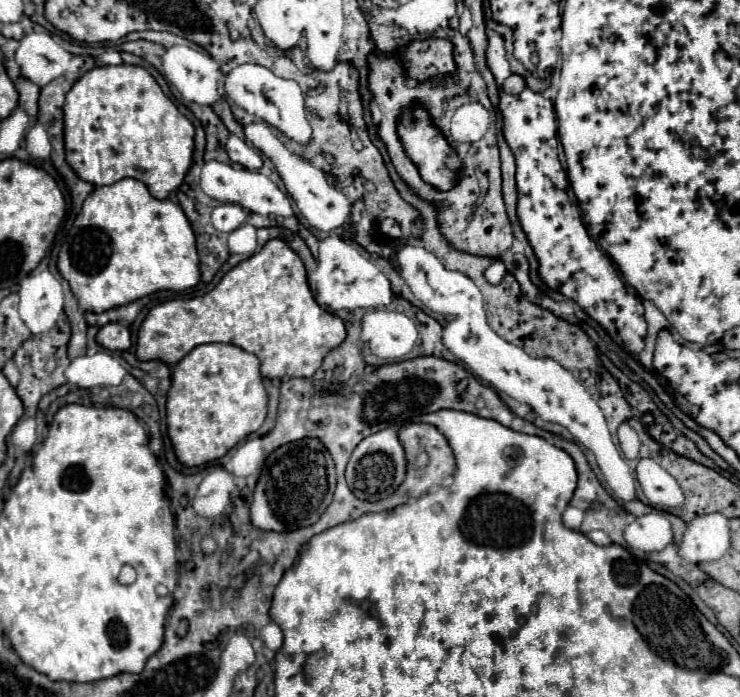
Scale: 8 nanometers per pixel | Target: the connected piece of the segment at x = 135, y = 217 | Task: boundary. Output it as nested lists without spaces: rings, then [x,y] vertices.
[[[129,177],[113,185],[93,189],[93,193],[85,199],[83,209],[77,215],[73,227],[67,233],[67,239],[59,251],[57,267],[63,279],[71,285],[79,307],[83,311],[93,313],[103,313],[113,307],[127,305],[163,289],[185,291],[189,287],[195,287],[201,279],[195,235],[183,209],[179,209],[179,205],[171,199],[155,199],[147,191],[145,183]]]

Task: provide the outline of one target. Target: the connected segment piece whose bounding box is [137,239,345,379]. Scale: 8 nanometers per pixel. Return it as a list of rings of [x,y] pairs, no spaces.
[[[271,239],[271,241],[267,241],[267,243],[261,247],[261,251],[257,251],[255,255],[251,255],[249,259],[245,259],[245,261],[241,261],[237,267],[233,267],[233,269],[221,279],[221,283],[219,283],[213,291],[209,291],[209,293],[205,293],[205,295],[201,295],[201,297],[167,301],[167,303],[161,303],[161,305],[153,307],[153,309],[149,311],[149,315],[145,317],[141,329],[139,329],[139,337],[137,337],[137,357],[139,357],[139,359],[159,359],[159,361],[163,361],[163,363],[167,363],[167,365],[175,365],[175,363],[179,363],[191,349],[195,349],[197,345],[203,345],[203,343],[233,343],[233,345],[237,345],[237,347],[241,347],[241,349],[245,349],[245,351],[257,355],[257,359],[261,361],[261,375],[267,377],[267,379],[281,379],[281,377],[285,377],[285,375],[287,375],[287,377],[311,377],[311,375],[321,367],[323,357],[325,357],[331,349],[339,347],[339,345],[343,343],[343,339],[345,339],[345,325],[343,325],[343,321],[341,321],[335,313],[329,313],[329,311],[325,311],[325,309],[321,309],[321,307],[317,305],[317,301],[315,301],[315,297],[313,297],[313,293],[311,293],[311,289],[309,289],[309,285],[307,285],[305,265],[303,265],[303,261],[299,259],[299,255],[297,255],[293,249],[289,249],[289,245],[287,245],[285,241],[281,241],[281,239]]]

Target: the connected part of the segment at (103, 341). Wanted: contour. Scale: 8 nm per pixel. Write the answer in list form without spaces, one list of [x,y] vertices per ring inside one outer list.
[[[107,323],[99,329],[97,343],[109,351],[127,351],[131,347],[131,331],[121,323]]]

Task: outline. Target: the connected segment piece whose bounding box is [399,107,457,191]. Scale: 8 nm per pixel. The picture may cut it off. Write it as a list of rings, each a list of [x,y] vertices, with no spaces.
[[[423,107],[413,109],[415,127],[403,127],[399,123],[399,137],[411,161],[419,167],[423,181],[431,183],[435,189],[451,189],[457,179],[457,171],[443,165],[443,155],[453,155],[451,145],[445,141],[441,131],[431,123],[429,113]]]

